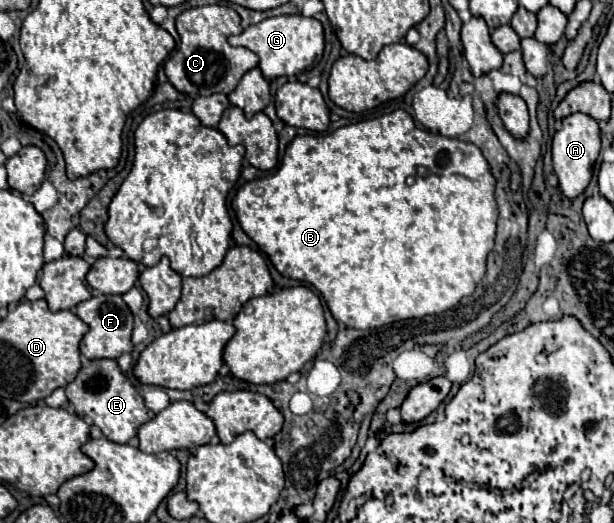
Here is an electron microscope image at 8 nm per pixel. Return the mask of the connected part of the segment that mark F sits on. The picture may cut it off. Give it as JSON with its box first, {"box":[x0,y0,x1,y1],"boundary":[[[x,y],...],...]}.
{"box":[76,294,134,360],"boundary":[[[94,294],[90,300],[84,300],[76,306],[76,314],[82,322],[90,326],[88,334],[80,342],[80,352],[94,360],[94,358],[120,358],[124,352],[132,352],[132,328],[134,328],[134,316],[122,296],[110,296],[110,294]]]}

